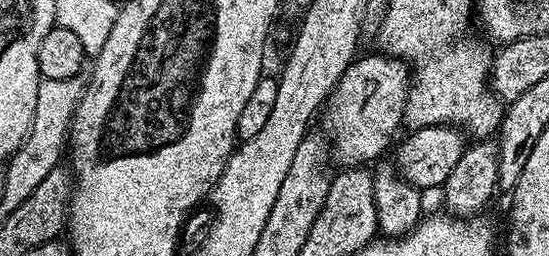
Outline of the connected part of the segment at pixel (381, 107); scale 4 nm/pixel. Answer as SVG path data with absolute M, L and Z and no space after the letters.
M362 55L354 59L333 87L333 93L323 108L325 124L329 127L331 152L337 155L341 166L365 166L370 163L368 160L383 155L389 143L390 148L394 143L397 127L403 124L411 79L410 65L392 56L376 55Z

